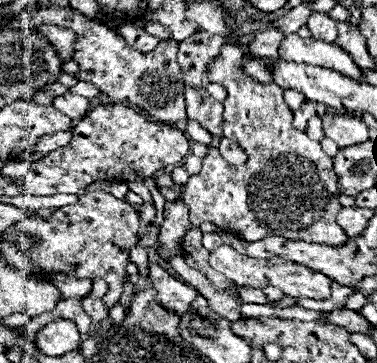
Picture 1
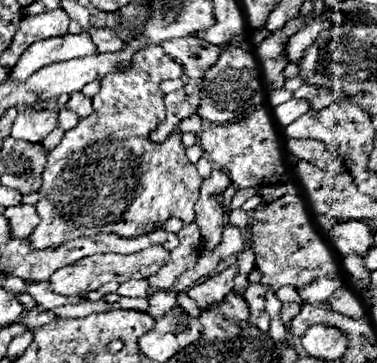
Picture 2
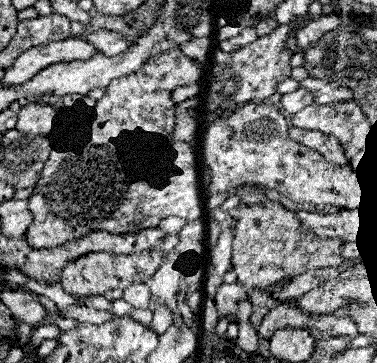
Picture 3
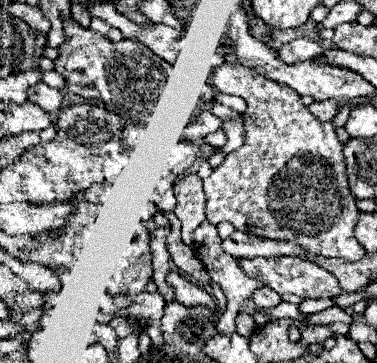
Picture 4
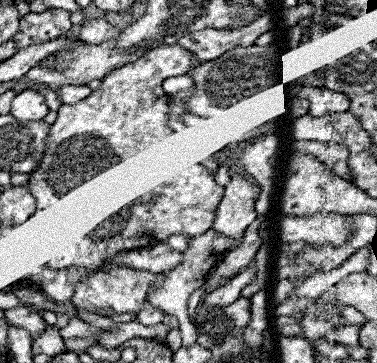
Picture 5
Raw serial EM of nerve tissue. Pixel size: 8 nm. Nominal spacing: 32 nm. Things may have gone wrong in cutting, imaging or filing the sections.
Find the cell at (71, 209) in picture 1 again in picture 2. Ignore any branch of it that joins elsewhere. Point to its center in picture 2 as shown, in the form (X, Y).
(296, 246)

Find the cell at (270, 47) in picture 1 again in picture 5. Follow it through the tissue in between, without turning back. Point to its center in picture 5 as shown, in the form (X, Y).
(95, 31)

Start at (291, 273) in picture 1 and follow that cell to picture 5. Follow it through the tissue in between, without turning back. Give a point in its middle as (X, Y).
(119, 288)

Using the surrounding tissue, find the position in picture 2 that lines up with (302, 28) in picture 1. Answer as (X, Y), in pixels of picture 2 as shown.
(76, 26)

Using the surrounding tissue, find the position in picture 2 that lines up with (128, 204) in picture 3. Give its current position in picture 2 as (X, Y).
(136, 206)

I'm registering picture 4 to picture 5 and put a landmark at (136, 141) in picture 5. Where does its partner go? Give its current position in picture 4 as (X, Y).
(263, 161)

